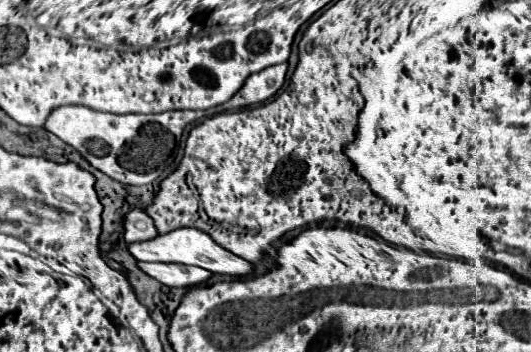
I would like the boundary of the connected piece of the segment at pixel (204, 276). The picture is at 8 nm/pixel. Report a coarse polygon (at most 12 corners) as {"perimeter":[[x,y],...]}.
{"perimeter":[[139,263],[167,287],[195,287],[211,273],[173,263]]}

